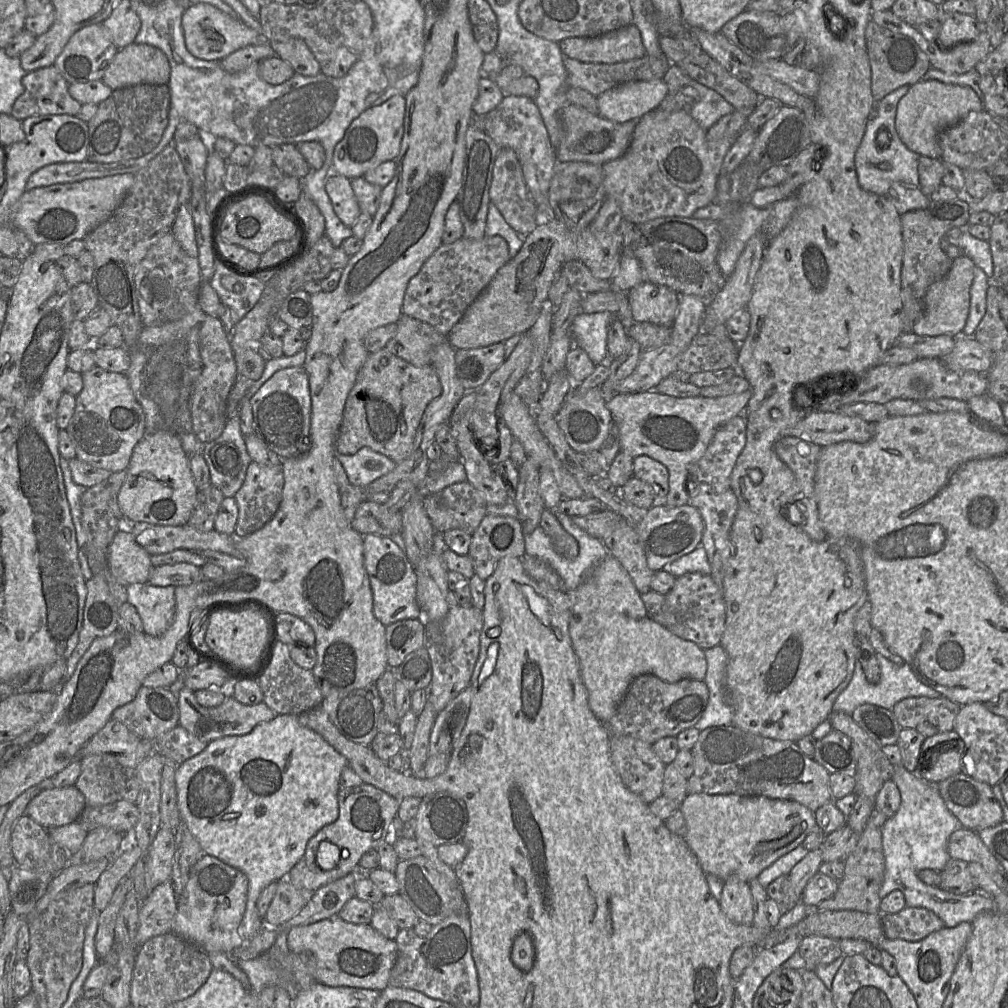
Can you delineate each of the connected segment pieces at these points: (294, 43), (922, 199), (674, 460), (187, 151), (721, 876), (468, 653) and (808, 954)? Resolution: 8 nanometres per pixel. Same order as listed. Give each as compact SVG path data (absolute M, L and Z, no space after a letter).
M302 39L269 43L275 55L289 63L295 73L307 77L317 76L321 73L320 64Z
M903 85L878 102L878 115L869 119L865 133L855 153L855 168L860 187L889 199L899 215L912 210L925 209L930 199L920 188L918 163L921 155L911 151L900 139L895 128L897 105L908 92L909 85Z
M656 390L642 393L614 394L606 407L617 424L620 435L620 450L635 458L646 455L662 463L669 472L669 492L663 505L678 507L689 504L687 480L689 468L706 452L717 429L732 418L742 414L752 391L724 397L704 396L676 398Z
M198 135L184 141L173 141L184 169L191 181L191 191L205 185L208 150Z
M694 793L687 794L679 807L682 815L684 816L687 832L683 837L690 850L696 856L702 870L706 874L712 874L716 876L722 882L729 877L737 877L747 883L756 879L759 874L773 862L775 862L781 856L787 854L791 850L799 846L806 836L816 826L814 813L806 806L792 800L785 799L772 799L765 796L742 796L738 794L706 794L706 793Z
M450 607L447 615L436 621L426 621L426 644L431 666L432 680L428 688L428 700L436 713L461 693L470 679L479 655L480 635L483 628L482 610L471 607Z
M809 936L802 939L797 952L806 963L805 969L815 971L820 965L828 965L843 953L837 939Z

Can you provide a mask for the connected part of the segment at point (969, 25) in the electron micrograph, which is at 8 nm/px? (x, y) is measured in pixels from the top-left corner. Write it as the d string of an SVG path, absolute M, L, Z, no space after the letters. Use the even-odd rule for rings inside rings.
M939 10L941 23L937 40L944 45L952 45L958 41L970 42L978 37L984 29L974 15L959 12L944 13Z

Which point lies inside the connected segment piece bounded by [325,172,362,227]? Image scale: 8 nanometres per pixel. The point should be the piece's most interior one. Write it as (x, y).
(339, 189)

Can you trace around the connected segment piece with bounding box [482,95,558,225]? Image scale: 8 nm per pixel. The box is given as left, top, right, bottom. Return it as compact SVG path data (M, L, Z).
M505 95L496 108L483 116L483 131L501 148L512 149L521 164L524 180L536 205L536 220L542 225L555 216L549 204L549 188L557 164L546 125L532 100L526 96Z

